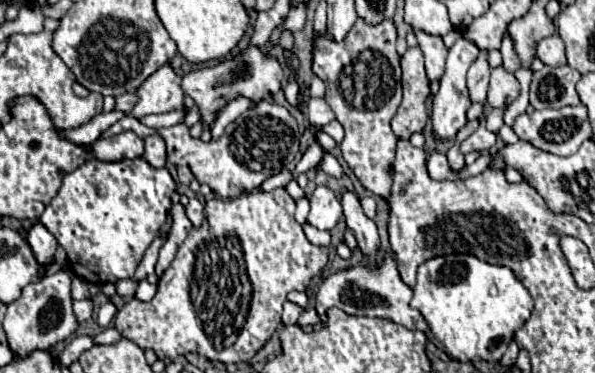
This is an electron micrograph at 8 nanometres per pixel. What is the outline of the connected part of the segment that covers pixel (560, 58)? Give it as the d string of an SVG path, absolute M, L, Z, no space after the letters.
M555 33L551 37L541 39L539 45L537 45L537 57L545 65L551 65L551 67L565 65L567 63L567 57L565 57L565 45L563 45L561 37Z

